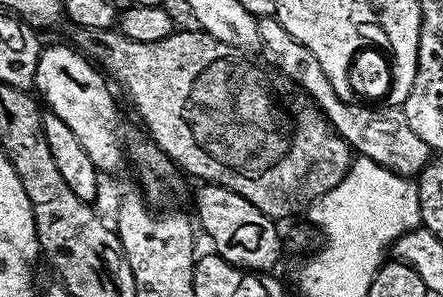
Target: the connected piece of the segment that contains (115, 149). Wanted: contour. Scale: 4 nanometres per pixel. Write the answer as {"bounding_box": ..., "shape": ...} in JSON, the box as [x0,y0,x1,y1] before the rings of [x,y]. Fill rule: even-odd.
{"bounding_box":[34,44,123,173],"shape":[[[64,44],[44,47],[40,51],[34,91],[50,112],[57,114],[57,118],[61,118],[61,122],[65,122],[65,126],[77,134],[89,158],[93,158],[95,167],[104,173],[111,172],[123,160],[123,132],[119,129],[119,108],[111,93],[112,85],[108,77],[82,52]]]}

